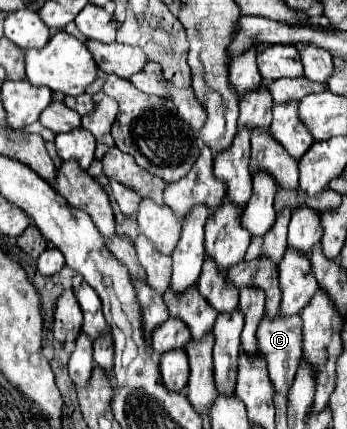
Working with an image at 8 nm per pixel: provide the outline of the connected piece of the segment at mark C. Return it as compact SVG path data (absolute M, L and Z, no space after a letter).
M300 315L292 319L262 319L258 327L258 351L268 361L268 373L276 393L288 393L302 355Z

